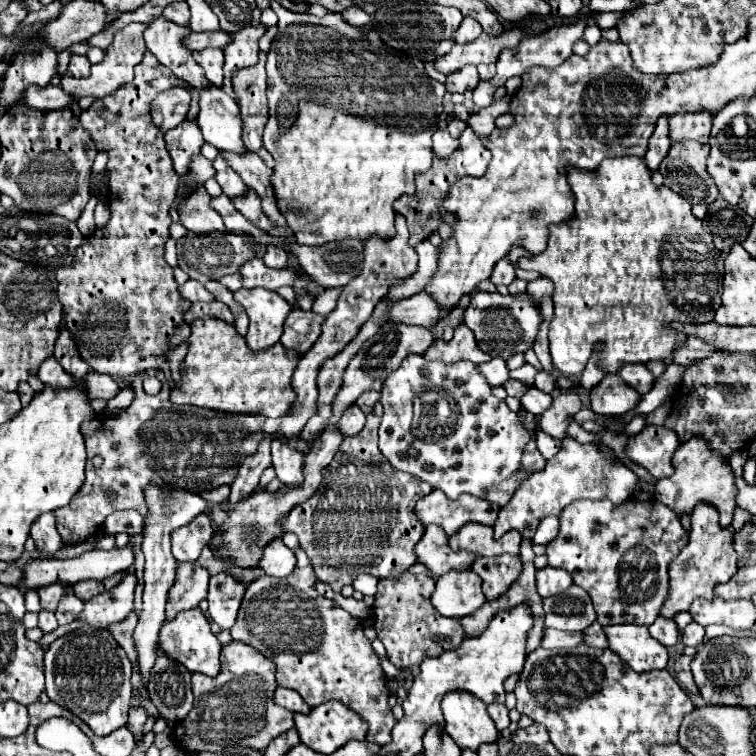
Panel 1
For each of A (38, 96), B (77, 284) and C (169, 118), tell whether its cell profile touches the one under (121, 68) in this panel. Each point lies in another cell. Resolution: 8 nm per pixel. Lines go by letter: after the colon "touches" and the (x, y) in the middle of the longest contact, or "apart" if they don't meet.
A: touches (67, 92)
B: touches (125, 83)
C: apart

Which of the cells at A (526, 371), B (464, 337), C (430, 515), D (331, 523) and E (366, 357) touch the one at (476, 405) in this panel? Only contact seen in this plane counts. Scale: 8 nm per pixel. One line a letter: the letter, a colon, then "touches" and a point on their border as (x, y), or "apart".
A: apart
B: touches (449, 363)
C: touches (459, 497)
D: touches (422, 480)
E: touches (398, 367)

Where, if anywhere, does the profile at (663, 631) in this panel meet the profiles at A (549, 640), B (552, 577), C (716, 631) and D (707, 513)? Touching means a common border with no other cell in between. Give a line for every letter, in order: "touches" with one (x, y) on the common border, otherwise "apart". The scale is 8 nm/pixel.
A: apart
B: apart
C: apart
D: touches (665, 617)

